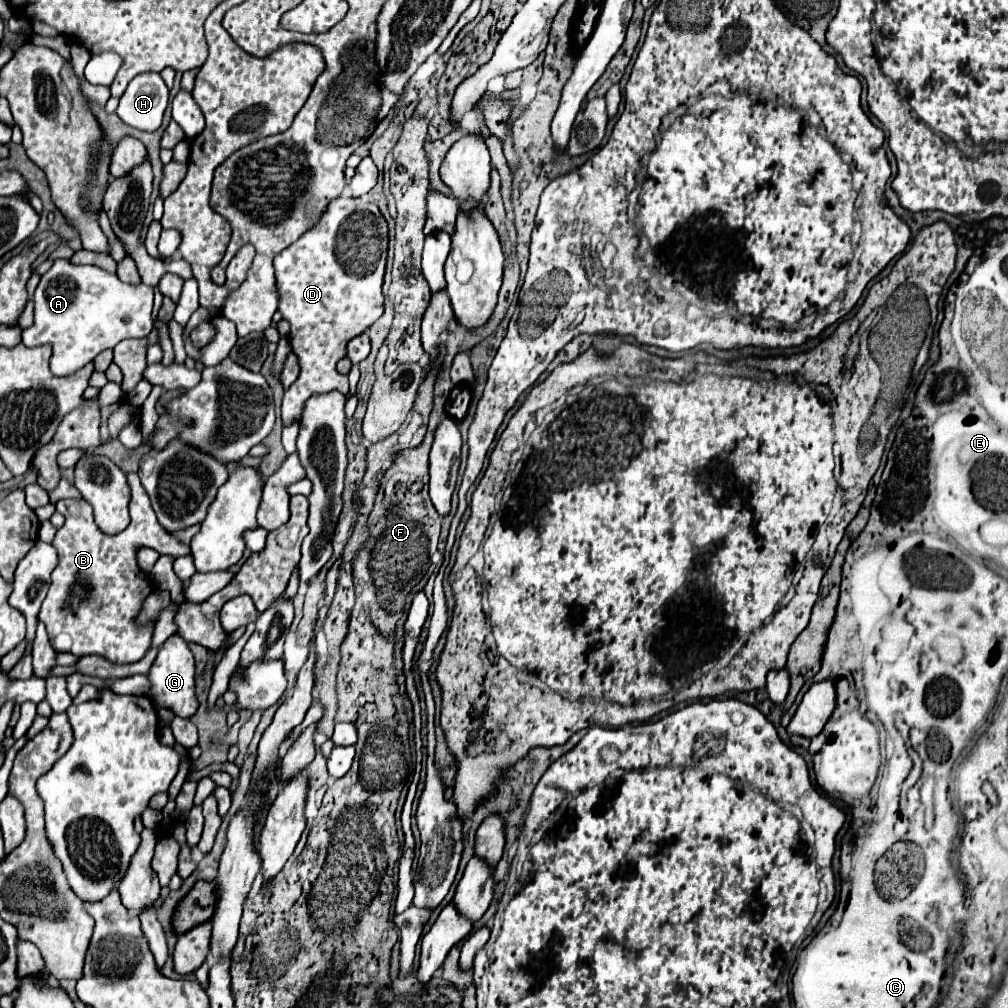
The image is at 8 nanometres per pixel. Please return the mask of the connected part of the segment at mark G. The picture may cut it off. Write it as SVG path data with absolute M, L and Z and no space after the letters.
M173 635L161 645L159 655L149 671L149 681L151 681L149 699L153 699L155 707L169 709L183 719L189 719L191 715L195 715L199 707L199 701L195 695L195 663L193 663L193 653L187 647L185 639L181 639L179 635Z

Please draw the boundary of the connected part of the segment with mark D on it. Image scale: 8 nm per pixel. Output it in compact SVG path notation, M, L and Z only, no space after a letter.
M337 197L327 207L325 217L321 217L317 227L307 231L301 239L291 243L275 257L275 275L281 295L279 311L283 319L291 323L289 343L293 345L293 353L299 359L299 377L285 391L283 397L283 407L281 407L283 427L301 421L303 405L311 395L333 391L335 385L331 385L331 381L347 381L345 375L339 375L335 371L337 361L347 355L347 343L353 337L365 333L383 315L385 297L381 293L381 287L383 287L383 275L387 263L387 243L389 243L387 221L375 203L365 199L353 199L353 197L351 199Z

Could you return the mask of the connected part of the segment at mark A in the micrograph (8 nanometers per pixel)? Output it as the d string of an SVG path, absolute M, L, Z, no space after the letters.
M57 259L41 277L35 291L35 323L23 331L23 345L51 345L50 370L57 377L91 363L101 351L113 349L121 339L147 337L153 326L154 290L149 285L131 285L95 265L73 265Z

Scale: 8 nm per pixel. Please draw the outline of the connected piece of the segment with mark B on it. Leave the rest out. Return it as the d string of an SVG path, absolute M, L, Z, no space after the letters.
M137 473L127 475L131 489L129 502L130 524L125 531L119 533L119 537L111 537L99 531L99 527L93 521L93 507L85 499L63 499L59 501L59 513L65 517L65 525L57 531L53 545L57 550L57 567L51 573L51 587L49 593L41 605L39 621L45 623L49 641L57 651L69 651L73 655L101 655L107 661L113 663L135 663L139 661L147 649L151 647L151 637L155 625L137 625L135 619L149 597L149 591L153 591L153 581L137 567L137 551L141 547L150 547L160 555L170 555L174 558L187 555L191 552L190 546L180 542L173 535L164 531L151 506Z

